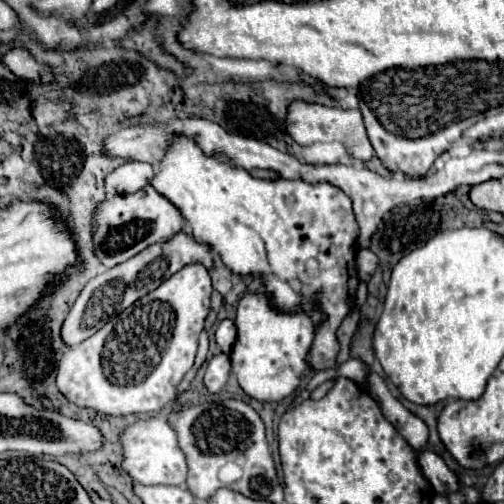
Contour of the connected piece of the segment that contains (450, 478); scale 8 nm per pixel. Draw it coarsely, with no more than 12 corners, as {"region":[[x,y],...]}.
{"region":[[418,451],[418,467],[436,493],[458,489],[442,457]]}

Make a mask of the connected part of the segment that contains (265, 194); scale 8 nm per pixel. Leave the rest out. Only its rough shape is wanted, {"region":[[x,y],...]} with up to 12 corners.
{"region":[[172,135],[150,185],[336,367],[358,223],[334,185],[254,179]]}

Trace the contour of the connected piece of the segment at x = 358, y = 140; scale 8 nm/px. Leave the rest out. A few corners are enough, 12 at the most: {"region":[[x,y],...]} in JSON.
{"region":[[290,105],[300,145],[340,141],[356,161],[374,149],[360,111]]}

